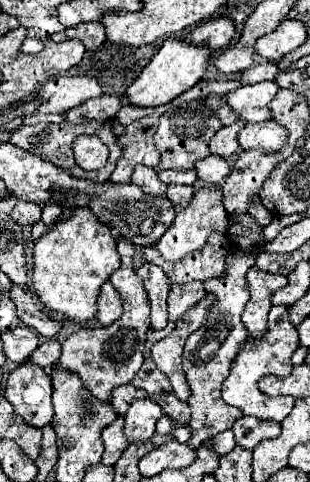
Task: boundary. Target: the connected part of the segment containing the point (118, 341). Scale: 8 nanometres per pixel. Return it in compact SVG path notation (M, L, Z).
M127 239L117 241L117 251L121 255L121 267L113 271L109 277L111 285L123 299L123 315L117 323L99 329L79 329L77 333L69 335L63 343L63 353L57 365L67 367L69 371L77 373L85 387L101 401L109 401L109 393L123 383L129 383L133 375L139 371L143 363L143 349L145 349L145 335L149 331L149 301L143 289L143 281L135 275L133 257L135 247Z

